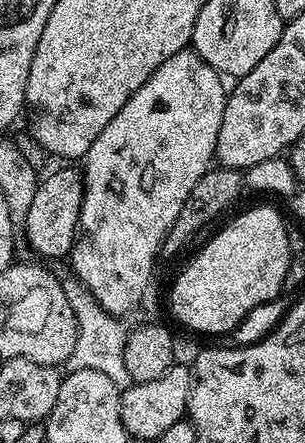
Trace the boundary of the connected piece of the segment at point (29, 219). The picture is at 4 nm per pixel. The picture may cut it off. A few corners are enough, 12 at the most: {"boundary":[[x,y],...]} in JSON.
{"boundary":[[74,166],[43,175],[24,221],[38,256],[69,257],[86,186]]}

